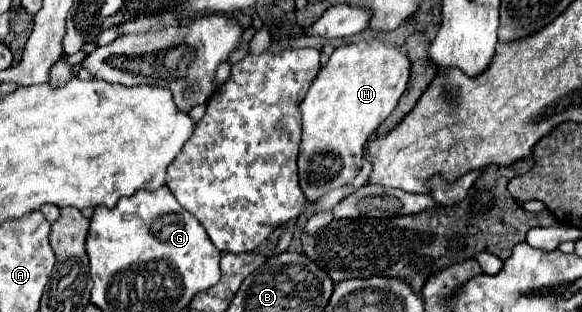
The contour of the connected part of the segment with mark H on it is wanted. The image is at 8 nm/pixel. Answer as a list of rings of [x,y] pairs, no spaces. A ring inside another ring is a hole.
[[[377,38],[339,46],[319,70],[299,110],[303,140],[299,148],[299,186],[309,202],[351,182],[363,164],[363,148],[381,122],[395,110],[409,80],[407,54]]]

